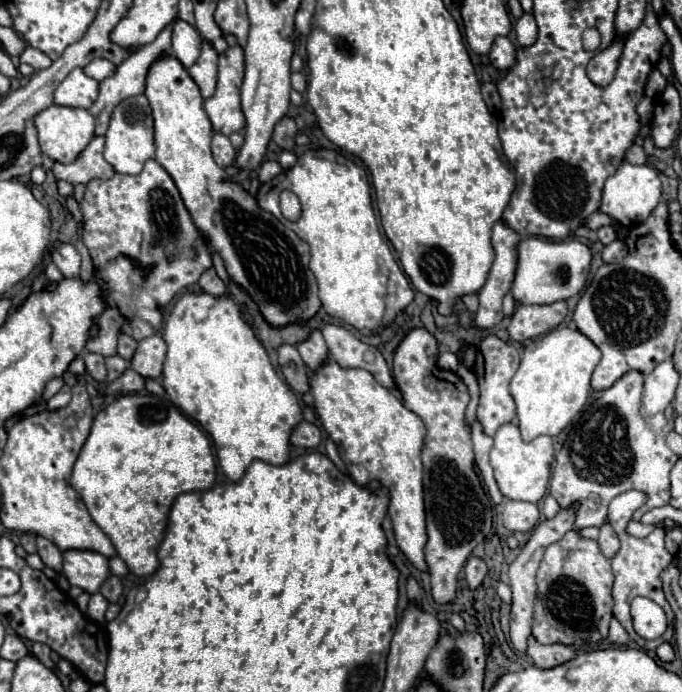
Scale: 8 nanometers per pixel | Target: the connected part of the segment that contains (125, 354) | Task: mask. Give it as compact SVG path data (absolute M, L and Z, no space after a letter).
M120 333L120 337L118 337L118 355L120 355L122 359L130 361L132 355L134 355L134 351L136 351L136 345L138 345L138 343L136 343L130 335Z

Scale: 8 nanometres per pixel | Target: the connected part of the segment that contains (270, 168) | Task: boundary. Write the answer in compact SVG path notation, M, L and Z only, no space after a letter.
M264 161L258 170L258 180L261 184L267 183L282 172L282 168L277 161Z

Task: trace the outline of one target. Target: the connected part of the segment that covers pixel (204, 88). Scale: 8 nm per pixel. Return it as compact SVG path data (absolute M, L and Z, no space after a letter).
M202 41L202 55L188 69L188 73L198 85L204 99L208 99L216 89L216 67L218 67L218 53L214 51L212 43Z

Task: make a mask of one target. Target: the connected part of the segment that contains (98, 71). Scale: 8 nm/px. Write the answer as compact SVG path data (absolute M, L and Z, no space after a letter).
M94 59L90 61L84 69L82 69L86 75L90 75L92 79L96 81L102 81L106 77L110 77L114 73L114 65L108 61L108 59Z

